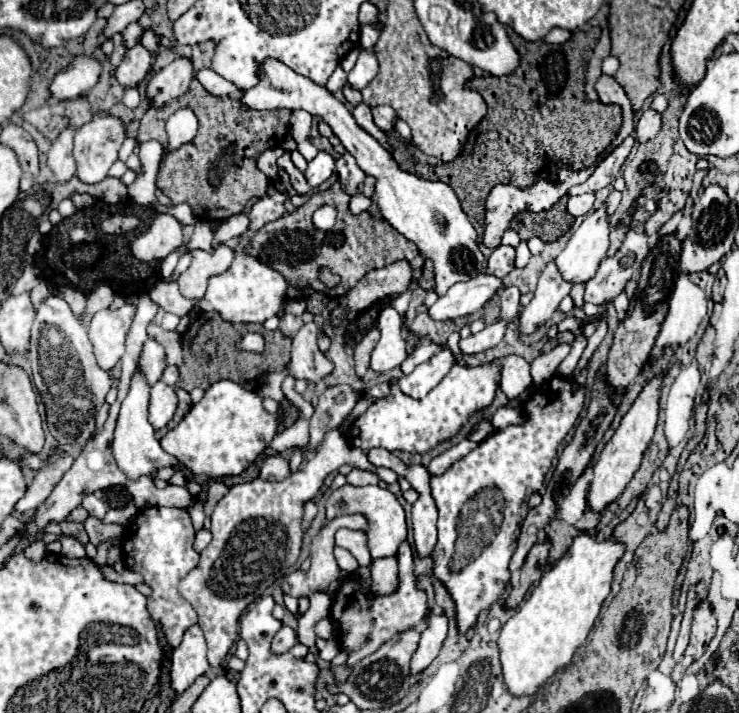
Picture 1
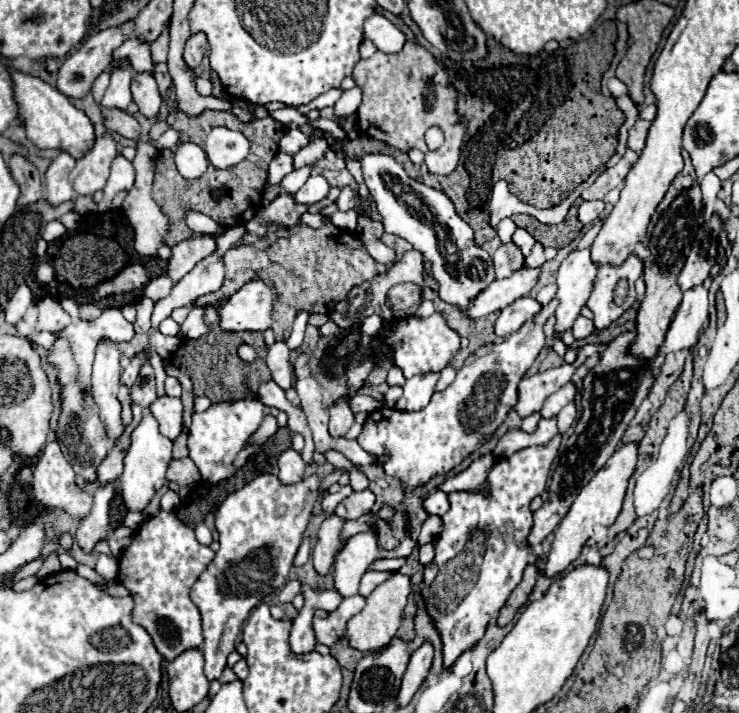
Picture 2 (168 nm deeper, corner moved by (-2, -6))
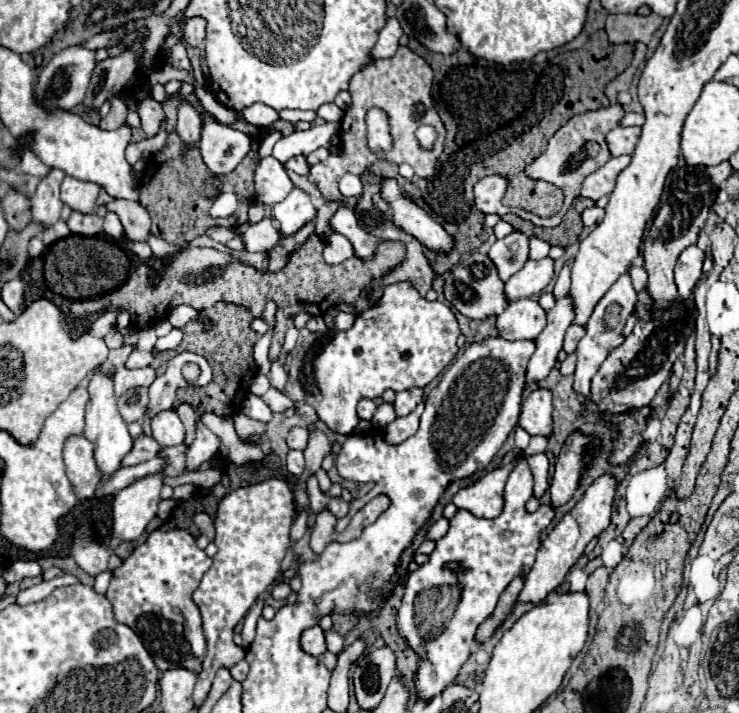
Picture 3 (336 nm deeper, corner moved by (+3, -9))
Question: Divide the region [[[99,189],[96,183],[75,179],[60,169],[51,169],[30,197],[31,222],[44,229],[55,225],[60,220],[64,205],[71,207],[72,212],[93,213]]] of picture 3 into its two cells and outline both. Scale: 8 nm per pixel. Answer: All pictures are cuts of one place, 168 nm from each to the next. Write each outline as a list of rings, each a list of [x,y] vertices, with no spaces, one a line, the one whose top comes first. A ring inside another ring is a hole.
[[[51,169],[49,175],[41,179],[33,197],[30,197],[32,223],[47,229],[60,220],[64,207],[60,199],[60,186],[65,176],[60,169]]]
[[[66,175],[60,186],[60,199],[72,212],[90,214],[95,211],[99,187],[96,183],[81,181]]]

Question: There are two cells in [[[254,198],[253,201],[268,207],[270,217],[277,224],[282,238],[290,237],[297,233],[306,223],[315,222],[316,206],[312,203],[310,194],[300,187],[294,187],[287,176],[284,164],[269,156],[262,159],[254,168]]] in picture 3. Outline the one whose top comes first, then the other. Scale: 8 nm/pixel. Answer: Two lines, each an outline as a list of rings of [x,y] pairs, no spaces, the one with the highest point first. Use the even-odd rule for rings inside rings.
[[[269,156],[259,161],[254,168],[254,189],[253,201],[269,208],[285,199],[294,189],[294,184],[287,176],[284,164]]]
[[[294,187],[285,199],[268,208],[282,238],[294,235],[301,227],[306,226],[306,223],[315,222],[316,210],[310,194],[300,187]]]

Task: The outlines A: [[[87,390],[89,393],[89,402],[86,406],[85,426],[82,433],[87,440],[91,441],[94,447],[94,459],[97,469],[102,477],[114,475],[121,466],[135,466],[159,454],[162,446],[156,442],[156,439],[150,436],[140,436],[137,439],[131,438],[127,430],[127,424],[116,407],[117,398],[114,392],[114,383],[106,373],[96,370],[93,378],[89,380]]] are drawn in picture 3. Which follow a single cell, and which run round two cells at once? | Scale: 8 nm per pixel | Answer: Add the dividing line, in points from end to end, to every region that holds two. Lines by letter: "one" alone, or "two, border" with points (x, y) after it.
A: two, border (134, 440), (130, 451), (122, 459), (122, 465)

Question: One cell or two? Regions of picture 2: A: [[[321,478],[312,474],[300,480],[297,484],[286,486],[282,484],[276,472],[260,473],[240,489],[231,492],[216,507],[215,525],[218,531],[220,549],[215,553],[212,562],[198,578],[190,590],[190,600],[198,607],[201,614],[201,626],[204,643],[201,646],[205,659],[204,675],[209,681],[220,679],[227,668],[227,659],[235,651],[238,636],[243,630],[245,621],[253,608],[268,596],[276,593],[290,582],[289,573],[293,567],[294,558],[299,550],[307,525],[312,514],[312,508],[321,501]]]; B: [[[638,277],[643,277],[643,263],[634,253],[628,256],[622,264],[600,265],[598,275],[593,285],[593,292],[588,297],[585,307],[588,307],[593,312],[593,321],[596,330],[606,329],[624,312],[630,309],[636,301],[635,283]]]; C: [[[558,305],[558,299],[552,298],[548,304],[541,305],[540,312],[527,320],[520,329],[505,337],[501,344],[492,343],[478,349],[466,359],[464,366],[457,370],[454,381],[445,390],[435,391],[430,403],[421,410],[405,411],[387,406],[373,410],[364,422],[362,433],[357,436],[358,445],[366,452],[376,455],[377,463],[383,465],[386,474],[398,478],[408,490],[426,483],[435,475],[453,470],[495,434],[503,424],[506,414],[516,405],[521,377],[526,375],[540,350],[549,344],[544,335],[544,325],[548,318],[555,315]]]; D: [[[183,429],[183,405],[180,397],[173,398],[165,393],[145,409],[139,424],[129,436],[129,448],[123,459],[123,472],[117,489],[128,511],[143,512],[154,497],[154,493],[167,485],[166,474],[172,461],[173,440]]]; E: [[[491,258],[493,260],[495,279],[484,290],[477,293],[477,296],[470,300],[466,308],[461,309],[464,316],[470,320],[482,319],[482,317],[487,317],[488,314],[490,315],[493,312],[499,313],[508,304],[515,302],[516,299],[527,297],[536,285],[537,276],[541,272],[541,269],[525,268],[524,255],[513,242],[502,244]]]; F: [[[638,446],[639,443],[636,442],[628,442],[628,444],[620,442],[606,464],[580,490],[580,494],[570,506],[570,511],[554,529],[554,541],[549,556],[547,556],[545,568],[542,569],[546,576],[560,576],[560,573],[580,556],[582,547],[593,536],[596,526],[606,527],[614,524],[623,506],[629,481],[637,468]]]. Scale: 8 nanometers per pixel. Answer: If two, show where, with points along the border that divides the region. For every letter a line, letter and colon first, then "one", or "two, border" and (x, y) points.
A: one
B: one
C: one
D: two, border (149, 409), (149, 412), (158, 424), (159, 433), (172, 441)
E: two, border (524, 267), (520, 267), (507, 277), (495, 279)
F: one

